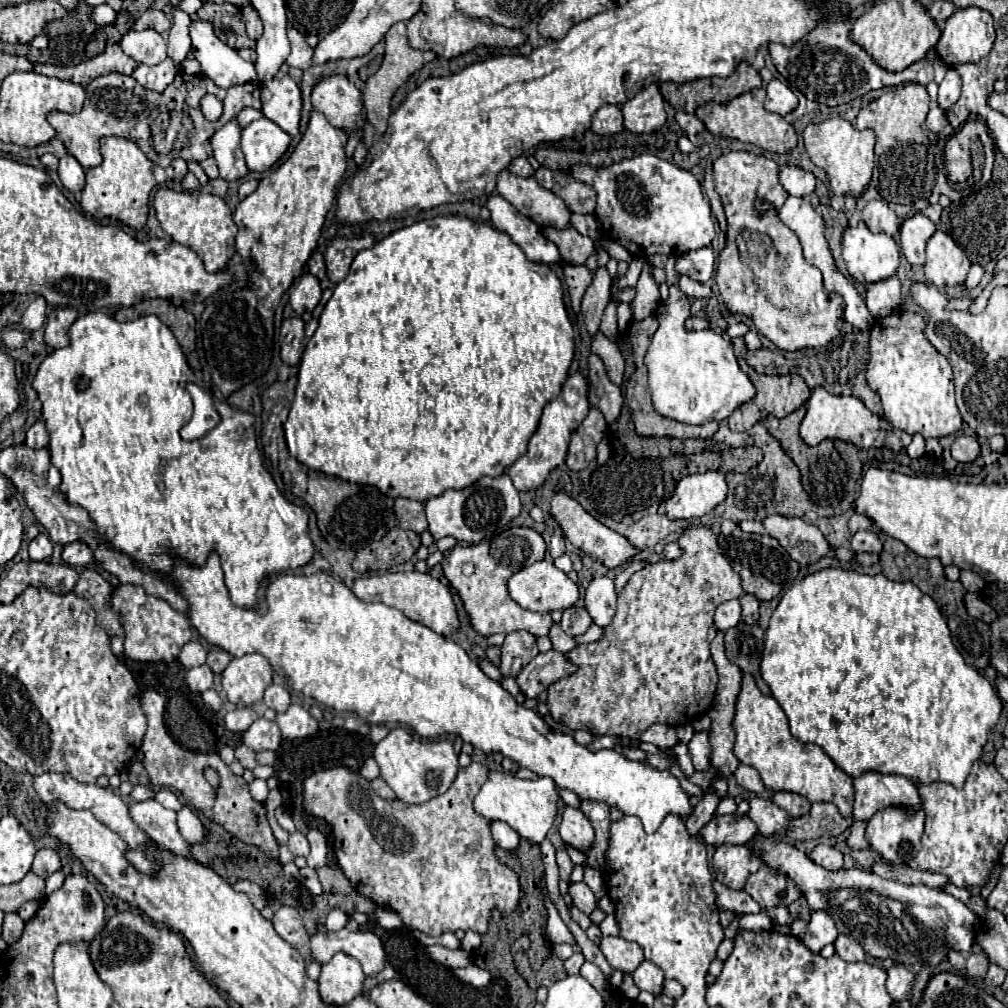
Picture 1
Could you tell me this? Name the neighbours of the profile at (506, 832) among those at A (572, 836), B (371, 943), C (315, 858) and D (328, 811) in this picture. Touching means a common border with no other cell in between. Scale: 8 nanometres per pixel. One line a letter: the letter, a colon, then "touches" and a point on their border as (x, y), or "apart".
A: apart
B: apart
C: apart
D: touches (491, 835)

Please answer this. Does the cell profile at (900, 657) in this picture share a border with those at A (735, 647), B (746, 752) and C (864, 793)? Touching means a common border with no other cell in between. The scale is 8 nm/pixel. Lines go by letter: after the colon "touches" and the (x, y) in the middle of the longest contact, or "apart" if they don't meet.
A: touches (759, 665)
B: touches (808, 742)
C: touches (886, 774)

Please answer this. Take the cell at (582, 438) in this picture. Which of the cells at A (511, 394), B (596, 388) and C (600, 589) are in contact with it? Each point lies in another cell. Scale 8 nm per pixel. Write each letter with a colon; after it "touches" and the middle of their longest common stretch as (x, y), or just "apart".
A: apart
B: touches (602, 415)
C: apart

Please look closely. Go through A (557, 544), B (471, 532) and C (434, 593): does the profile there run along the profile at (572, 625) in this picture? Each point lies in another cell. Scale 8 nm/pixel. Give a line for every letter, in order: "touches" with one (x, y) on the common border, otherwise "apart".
A: apart
B: apart
C: apart

